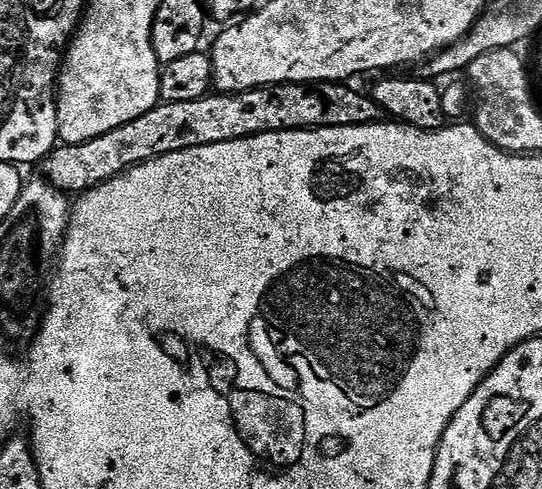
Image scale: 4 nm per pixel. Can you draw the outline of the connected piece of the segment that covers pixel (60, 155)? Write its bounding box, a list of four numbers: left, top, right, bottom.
[41,81,384,193]

